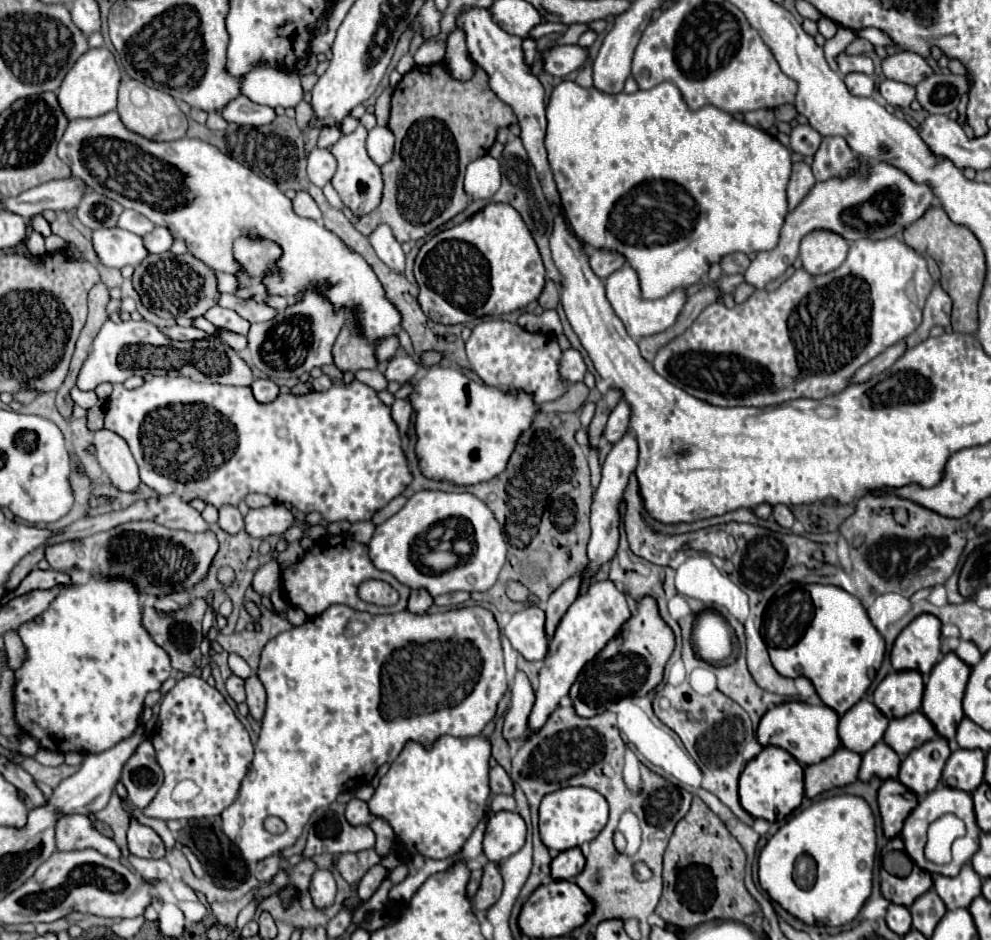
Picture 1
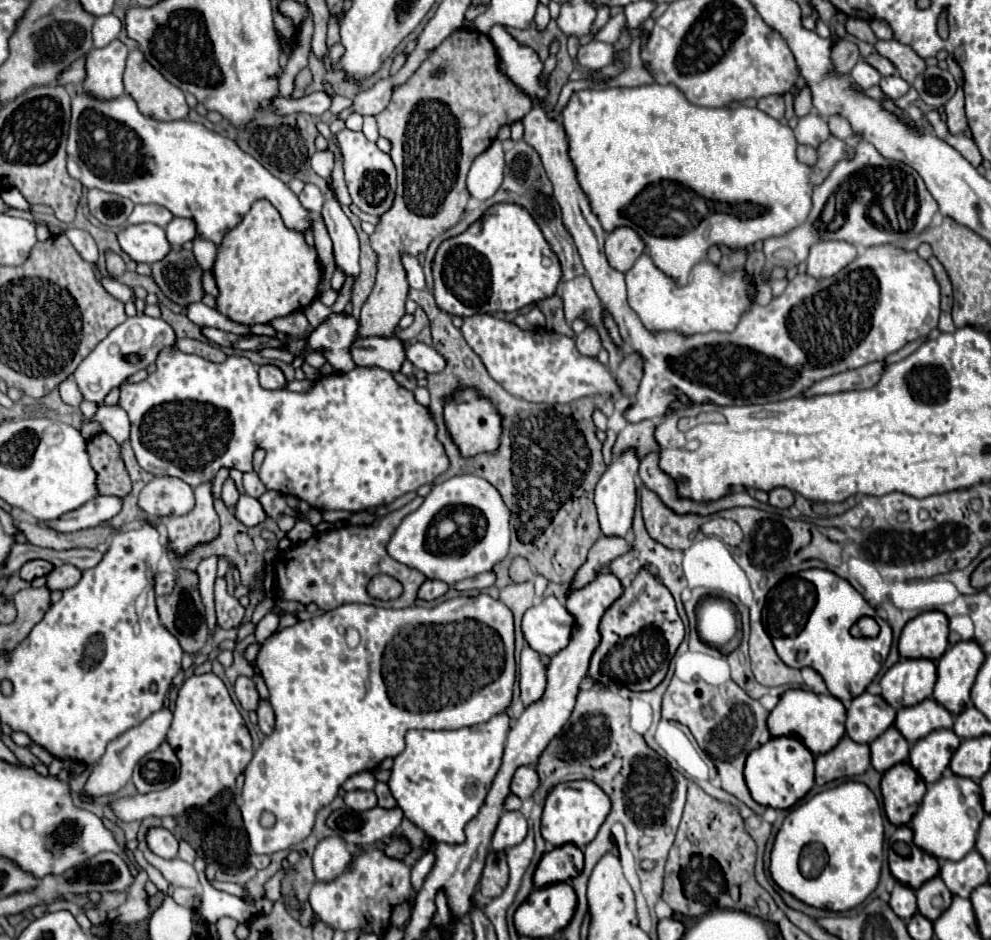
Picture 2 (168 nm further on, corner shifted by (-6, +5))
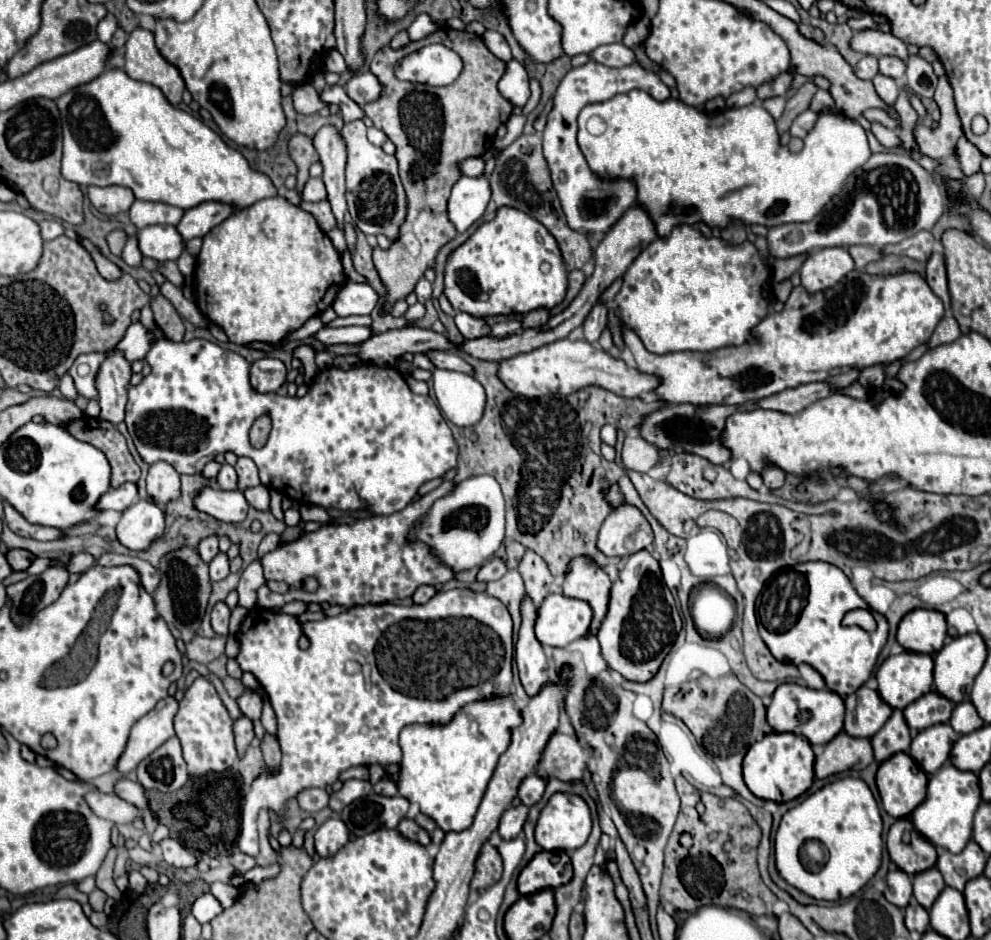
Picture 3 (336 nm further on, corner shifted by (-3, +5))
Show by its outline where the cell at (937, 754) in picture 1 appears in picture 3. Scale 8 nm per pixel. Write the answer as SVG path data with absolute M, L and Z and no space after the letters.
M934 724L934 728L926 728L914 736L910 756L926 774L934 774L948 760L956 740L958 734L950 728L950 724Z

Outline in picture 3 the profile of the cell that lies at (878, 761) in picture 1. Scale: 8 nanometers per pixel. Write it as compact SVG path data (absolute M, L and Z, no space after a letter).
M894 710L888 722L870 740L874 748L874 760L878 764L888 760L896 752L908 752L910 728L906 728L906 720L902 720L902 710Z

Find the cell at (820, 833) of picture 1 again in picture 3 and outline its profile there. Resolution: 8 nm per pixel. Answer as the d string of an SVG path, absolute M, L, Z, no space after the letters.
M842 778L830 782L790 808L782 816L780 828L776 832L774 856L780 876L804 894L828 902L854 896L876 874L882 858L882 818L866 782L860 778Z

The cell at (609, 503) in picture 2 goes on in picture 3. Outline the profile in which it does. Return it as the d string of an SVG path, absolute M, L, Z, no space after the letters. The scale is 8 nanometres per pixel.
M610 484L608 488L604 488L604 500L608 502L610 508L620 508L620 506L626 504L624 494L622 494L622 490L620 490L618 484Z

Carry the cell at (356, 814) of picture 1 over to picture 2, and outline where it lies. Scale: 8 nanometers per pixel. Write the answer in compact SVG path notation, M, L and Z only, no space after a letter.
M351 790L351 792L345 792L343 800L345 800L347 808L357 810L357 812L369 810L369 808L377 806L377 796L375 796L375 792L367 792L367 790Z

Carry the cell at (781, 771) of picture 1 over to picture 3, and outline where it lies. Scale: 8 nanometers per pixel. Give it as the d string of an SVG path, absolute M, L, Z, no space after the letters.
M772 732L750 746L744 756L742 770L746 786L754 796L778 804L790 802L804 794L814 782L814 752L810 742L802 740L802 736L794 736L792 732Z

